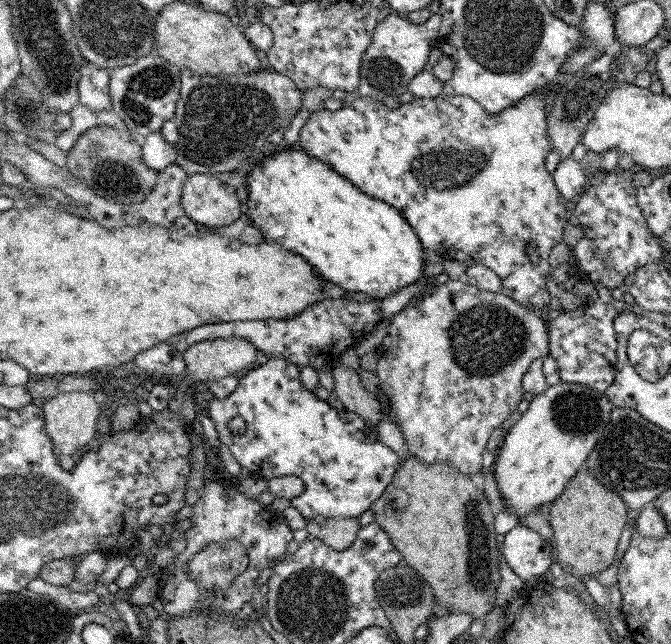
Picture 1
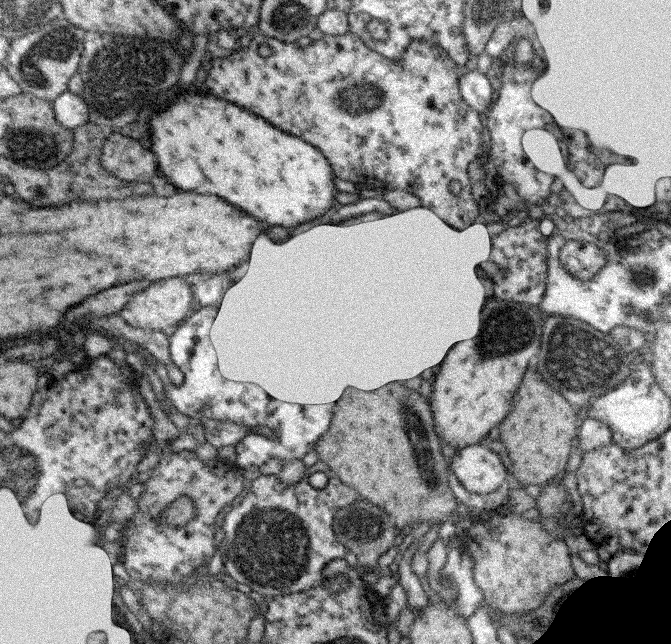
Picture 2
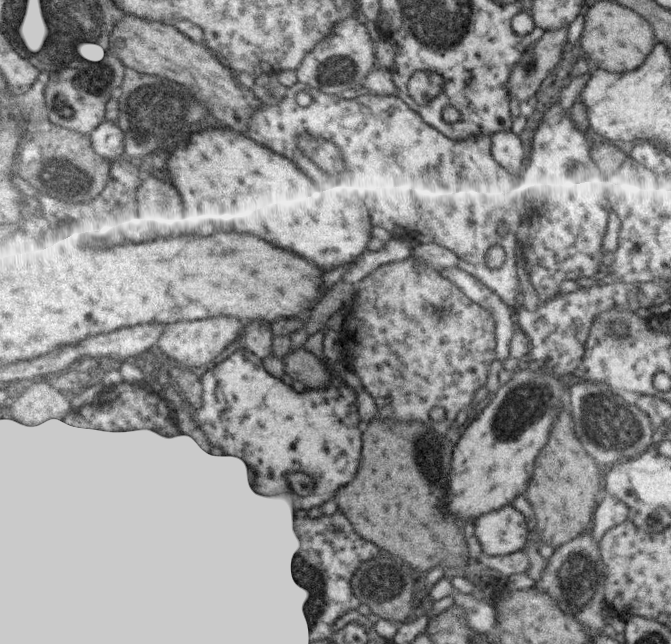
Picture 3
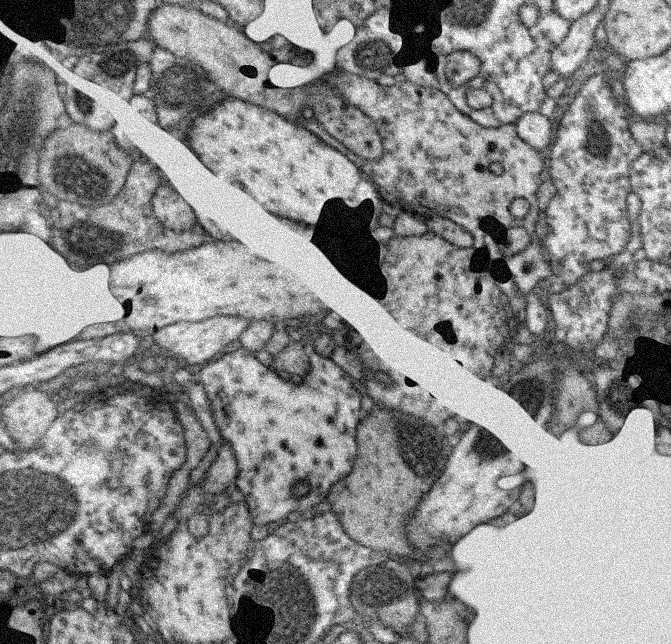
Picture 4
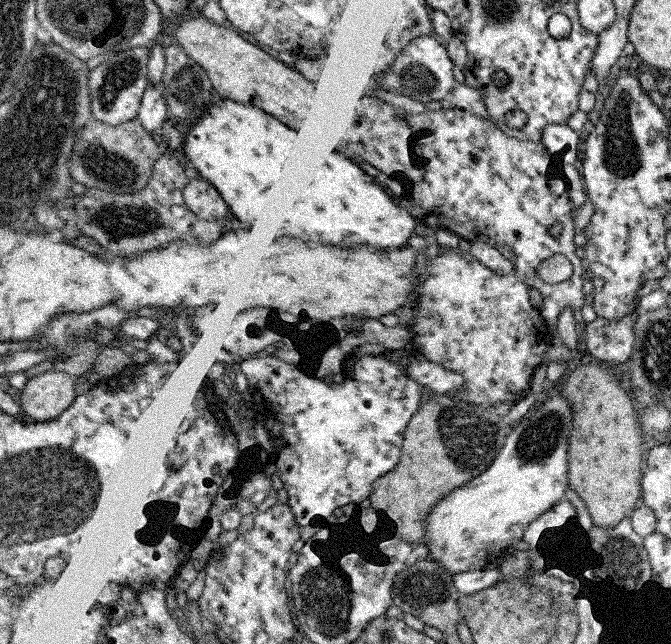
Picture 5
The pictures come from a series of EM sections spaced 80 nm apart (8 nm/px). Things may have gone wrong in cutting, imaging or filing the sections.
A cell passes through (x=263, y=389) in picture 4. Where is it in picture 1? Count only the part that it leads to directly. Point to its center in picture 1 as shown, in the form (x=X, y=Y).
(x=289, y=432)

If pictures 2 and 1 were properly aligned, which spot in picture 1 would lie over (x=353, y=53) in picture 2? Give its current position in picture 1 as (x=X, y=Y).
(x=451, y=125)

